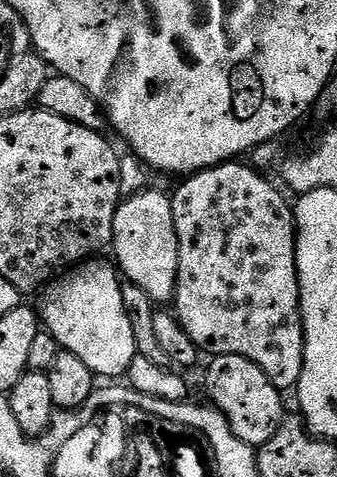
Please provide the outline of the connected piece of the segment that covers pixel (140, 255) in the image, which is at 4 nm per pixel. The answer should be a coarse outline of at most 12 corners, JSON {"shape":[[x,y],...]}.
{"shape":[[170,195],[120,203],[118,271],[156,305],[174,301],[177,226]]}

